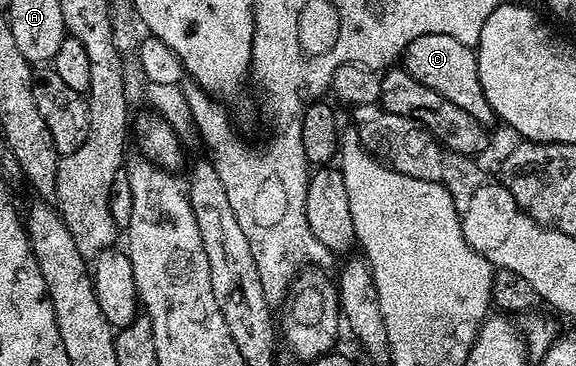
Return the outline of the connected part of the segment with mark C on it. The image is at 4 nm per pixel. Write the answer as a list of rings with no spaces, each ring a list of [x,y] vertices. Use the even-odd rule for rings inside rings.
[[[443,34],[416,36],[416,40],[412,40],[412,44],[408,44],[408,48],[403,52],[400,66],[401,69],[408,72],[408,76],[412,76],[412,80],[418,80],[420,84],[432,88],[432,92],[440,92],[440,96],[444,96],[444,100],[452,100],[452,104],[456,104],[456,108],[464,108],[464,112],[468,112],[468,116],[475,118],[481,126],[489,127],[495,121],[494,109],[488,104],[478,83],[477,53],[471,47],[460,44],[460,40]]]

